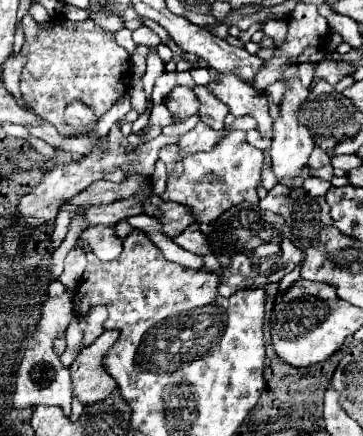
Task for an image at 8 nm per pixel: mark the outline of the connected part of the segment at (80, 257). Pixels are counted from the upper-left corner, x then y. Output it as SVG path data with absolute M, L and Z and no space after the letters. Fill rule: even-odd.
M81 247L69 251L64 261L64 270L60 281L68 289L79 284L87 265L86 254Z

